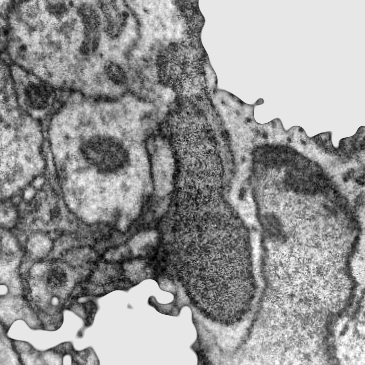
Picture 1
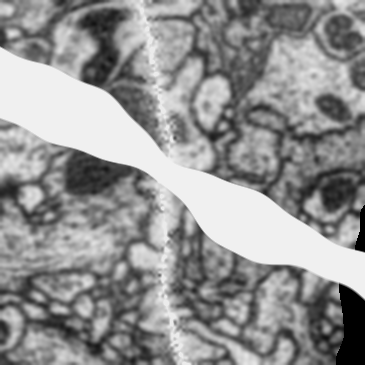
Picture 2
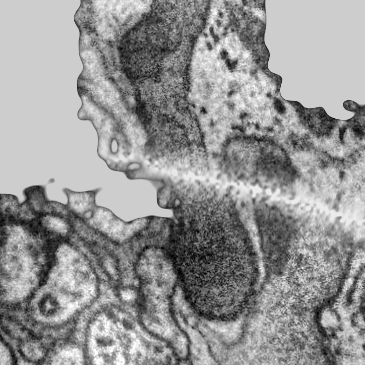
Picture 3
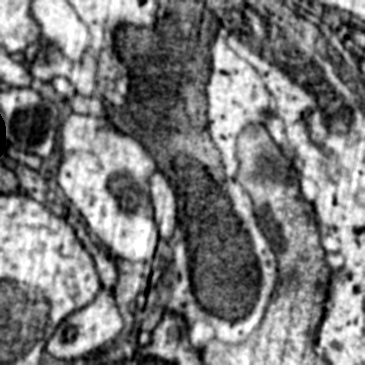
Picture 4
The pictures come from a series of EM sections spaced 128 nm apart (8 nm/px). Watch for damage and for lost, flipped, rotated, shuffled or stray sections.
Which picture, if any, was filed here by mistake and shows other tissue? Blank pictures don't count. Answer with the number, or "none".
2

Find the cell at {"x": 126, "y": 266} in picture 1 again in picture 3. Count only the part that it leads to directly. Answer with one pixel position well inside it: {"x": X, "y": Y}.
{"x": 155, "y": 266}

